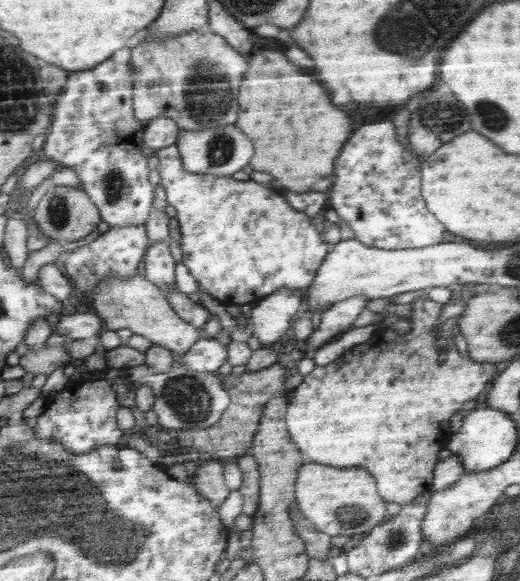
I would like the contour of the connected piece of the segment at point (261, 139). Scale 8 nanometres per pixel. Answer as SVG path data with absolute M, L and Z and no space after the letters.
M267 49L255 53L251 61L253 69L245 73L245 85L241 85L241 121L237 121L237 127L245 129L245 133L257 141L253 169L267 171L279 179L285 187L281 191L303 193L333 189L337 181L335 159L345 141L357 131L353 117L349 117L345 109L337 109L329 85L313 77L313 73L305 73L301 65L293 65L289 53Z

